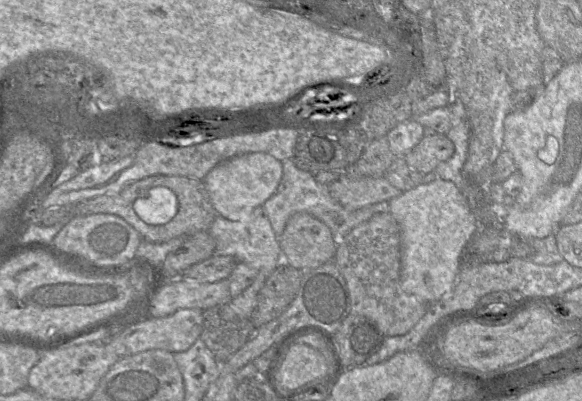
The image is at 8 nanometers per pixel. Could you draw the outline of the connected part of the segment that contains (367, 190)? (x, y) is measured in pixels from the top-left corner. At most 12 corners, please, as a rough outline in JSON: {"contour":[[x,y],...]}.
{"contour":[[384,177],[328,184],[346,210],[390,201],[402,192]]}

